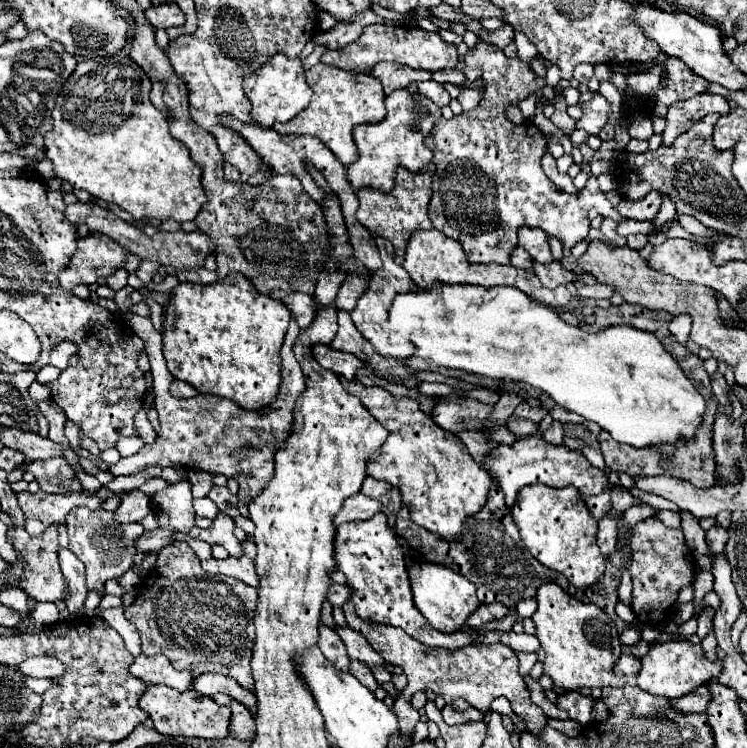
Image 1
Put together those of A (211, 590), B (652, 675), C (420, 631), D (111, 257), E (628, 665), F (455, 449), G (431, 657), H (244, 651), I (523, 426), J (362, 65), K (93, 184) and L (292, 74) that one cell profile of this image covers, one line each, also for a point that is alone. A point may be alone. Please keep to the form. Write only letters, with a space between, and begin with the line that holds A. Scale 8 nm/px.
A H
B
C
D
E
F
G
I
J
K
L

